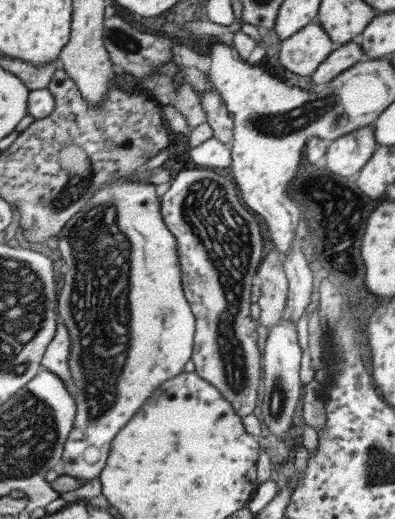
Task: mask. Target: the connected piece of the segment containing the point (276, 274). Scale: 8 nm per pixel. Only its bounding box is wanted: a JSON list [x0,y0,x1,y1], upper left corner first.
[256,248,288,328]

